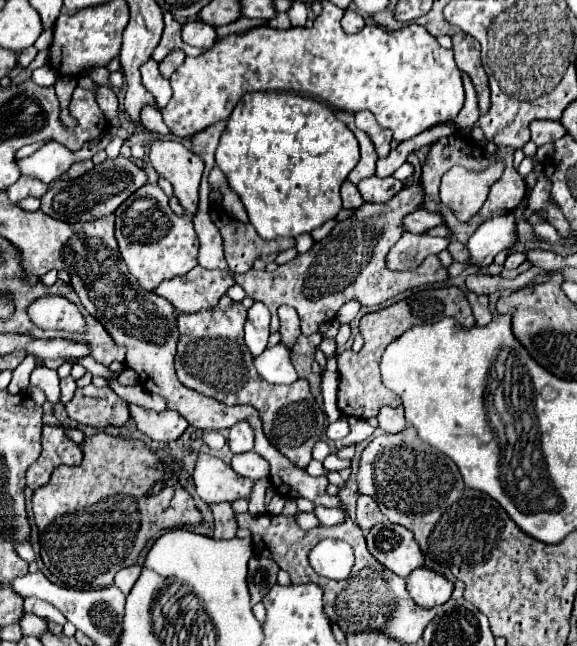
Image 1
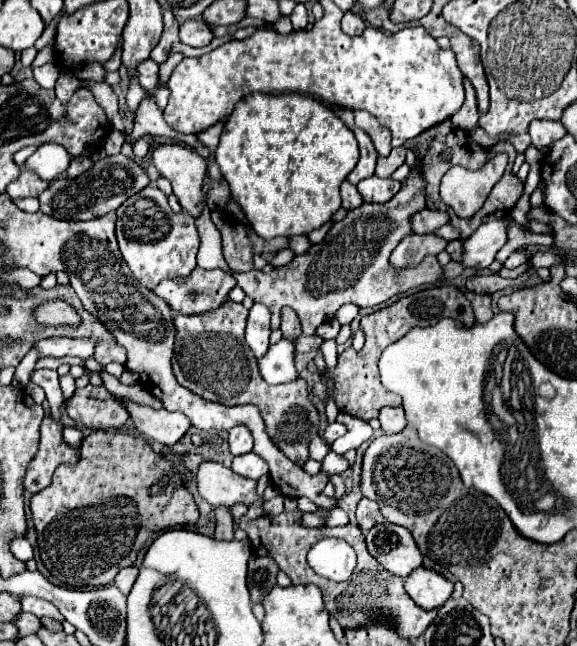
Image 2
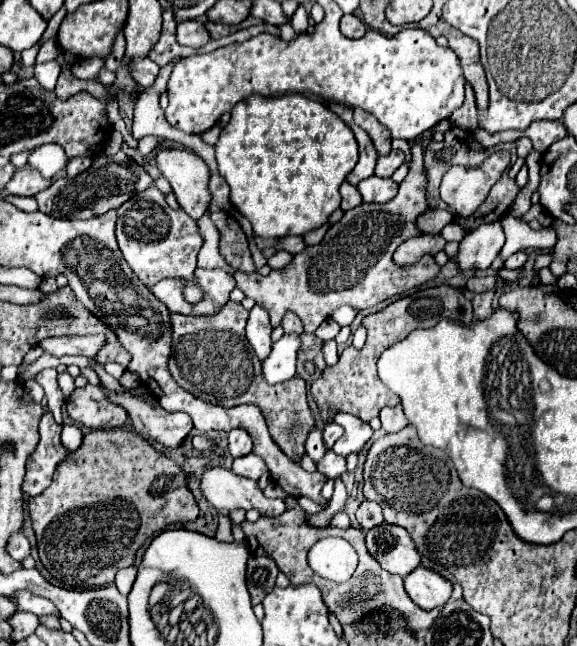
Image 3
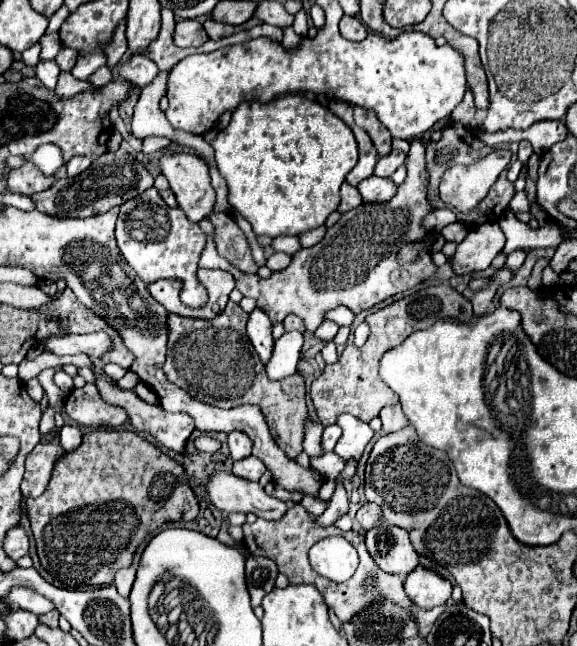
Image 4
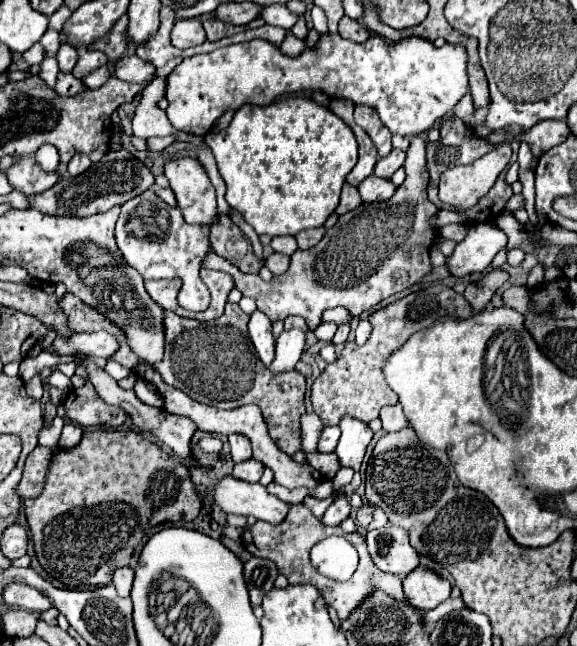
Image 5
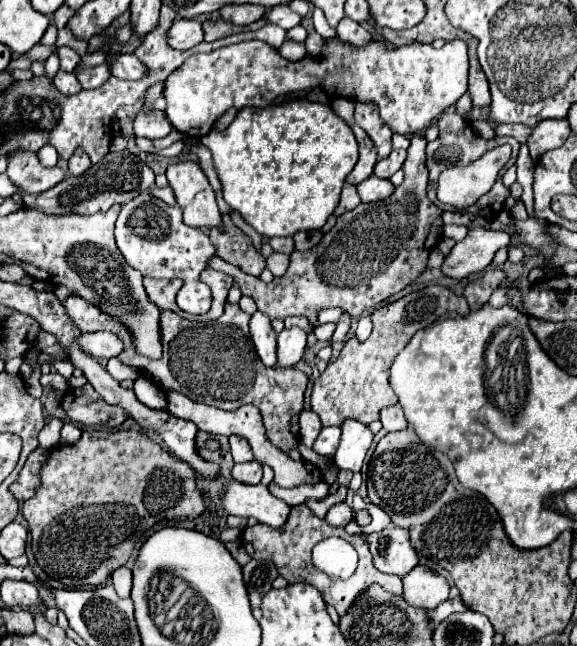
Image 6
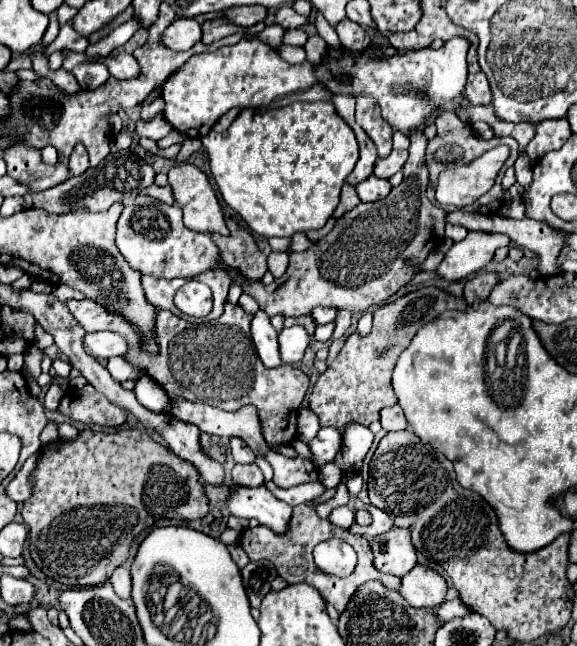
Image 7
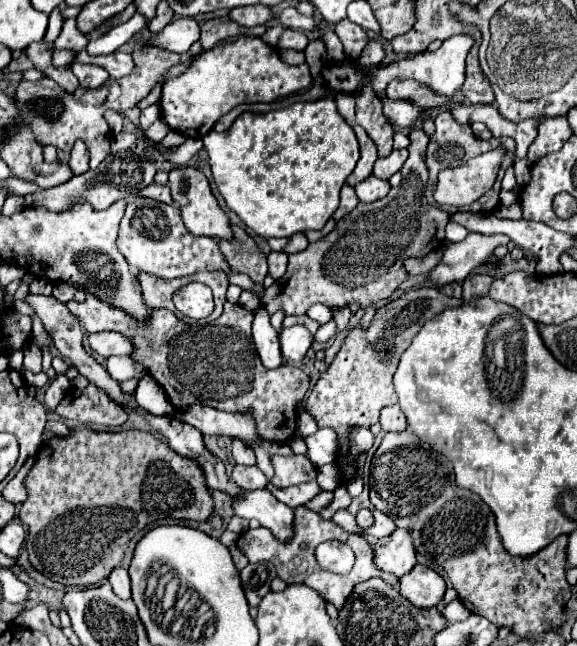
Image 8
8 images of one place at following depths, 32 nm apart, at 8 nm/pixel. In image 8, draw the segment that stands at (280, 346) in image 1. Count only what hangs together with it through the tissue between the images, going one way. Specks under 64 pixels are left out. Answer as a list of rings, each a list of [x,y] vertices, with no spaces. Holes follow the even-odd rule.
[[[292,326],[292,328],[284,328],[280,334],[280,346],[282,346],[282,354],[288,362],[302,362],[302,358],[306,356],[308,348],[312,346],[314,336],[304,328],[304,326]]]

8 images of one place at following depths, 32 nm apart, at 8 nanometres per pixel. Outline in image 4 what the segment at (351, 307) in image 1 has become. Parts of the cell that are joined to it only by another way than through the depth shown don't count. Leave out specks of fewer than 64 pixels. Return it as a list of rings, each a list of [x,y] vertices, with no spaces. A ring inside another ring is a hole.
[[[340,306],[340,308],[334,308],[332,312],[328,312],[328,314],[326,314],[326,320],[336,322],[338,326],[350,326],[352,320],[354,320],[354,314],[352,314],[348,308]]]

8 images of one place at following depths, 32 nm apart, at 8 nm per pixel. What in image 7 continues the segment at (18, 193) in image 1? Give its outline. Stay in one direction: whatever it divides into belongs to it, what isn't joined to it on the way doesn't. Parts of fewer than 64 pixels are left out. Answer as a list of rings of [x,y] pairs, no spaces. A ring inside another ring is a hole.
[[[24,140],[12,144],[12,148],[6,148],[2,152],[2,158],[8,164],[8,176],[16,178],[22,184],[28,184],[34,192],[58,186],[70,176],[68,166],[44,164],[40,148],[28,148]]]

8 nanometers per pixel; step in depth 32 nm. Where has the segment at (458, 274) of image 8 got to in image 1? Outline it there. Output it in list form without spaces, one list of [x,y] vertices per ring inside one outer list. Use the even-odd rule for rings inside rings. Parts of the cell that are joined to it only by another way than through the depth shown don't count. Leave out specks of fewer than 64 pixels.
[[[504,214],[486,220],[480,224],[480,228],[470,236],[466,250],[468,250],[468,264],[478,266],[490,266],[494,256],[508,248],[516,230],[516,218],[514,214]]]

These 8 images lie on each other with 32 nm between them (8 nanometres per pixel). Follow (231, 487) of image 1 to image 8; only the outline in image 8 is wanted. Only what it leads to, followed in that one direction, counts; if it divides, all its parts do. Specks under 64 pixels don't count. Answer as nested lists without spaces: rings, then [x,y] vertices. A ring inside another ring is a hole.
[[[266,488],[244,492],[240,500],[234,500],[234,512],[246,520],[256,518],[280,542],[288,542],[294,536],[294,510],[276,500]]]

